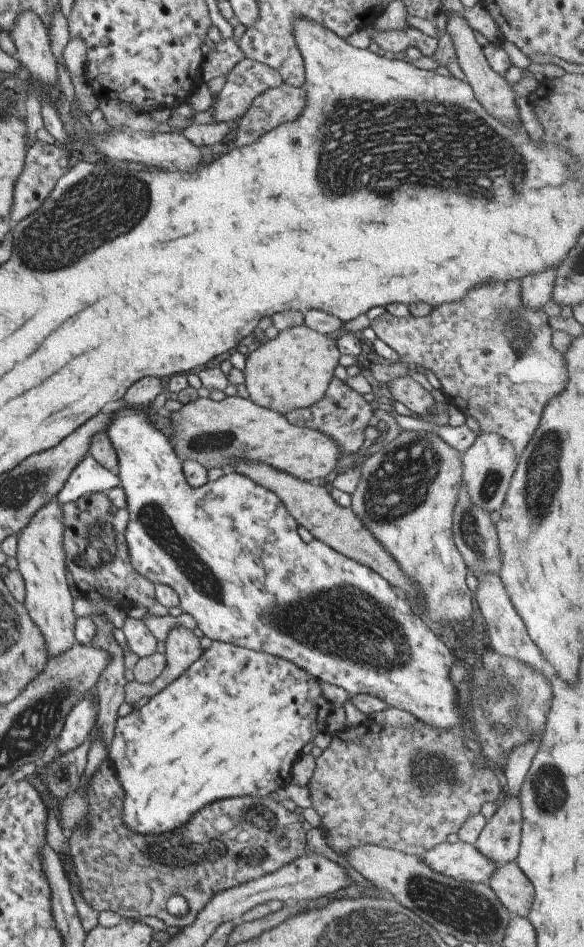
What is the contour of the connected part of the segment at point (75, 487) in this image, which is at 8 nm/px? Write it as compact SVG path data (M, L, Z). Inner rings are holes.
M87 454L69 474L54 501L61 507L93 492L109 493L115 487L119 487L119 476L97 464Z

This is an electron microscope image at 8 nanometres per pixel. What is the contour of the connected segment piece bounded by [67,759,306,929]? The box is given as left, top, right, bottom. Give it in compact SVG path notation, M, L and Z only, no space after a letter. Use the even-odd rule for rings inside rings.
M105 759L87 783L87 818L89 824L80 833L73 830L68 848L75 874L79 878L81 897L95 912L113 911L122 919L143 919L146 916L160 920L165 927L183 929L193 923L201 908L221 891L270 874L293 862L305 852L305 831L299 811L289 812L269 796L241 796L215 801L203 806L199 814L193 814L189 824L181 830L165 832L159 836L139 836L121 826L121 798L123 790L115 778L111 763ZM171 894L179 894L187 902L185 916L171 916L165 912L165 900Z

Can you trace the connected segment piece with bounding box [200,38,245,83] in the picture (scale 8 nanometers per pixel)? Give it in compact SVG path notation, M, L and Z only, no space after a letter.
M221 38L217 44L209 44L209 51L200 65L202 81L206 83L215 77L225 77L239 60L244 59L237 44L229 38Z

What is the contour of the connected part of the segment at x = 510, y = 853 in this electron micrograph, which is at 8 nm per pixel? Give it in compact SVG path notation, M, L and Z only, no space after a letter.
M509 796L503 806L483 826L473 846L485 856L489 862L502 865L515 861L519 851L521 827L521 804L518 796Z

